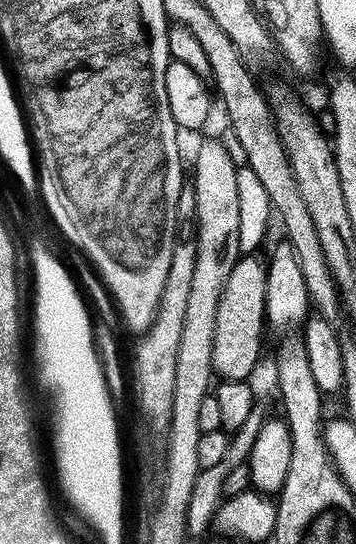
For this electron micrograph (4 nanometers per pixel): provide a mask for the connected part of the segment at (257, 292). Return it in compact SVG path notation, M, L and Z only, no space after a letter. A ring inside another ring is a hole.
M243 255L239 262L229 271L229 279L225 279L225 291L221 295L221 303L217 307L217 327L213 331L213 363L212 370L224 381L246 381L252 375L255 364L259 361L259 352L263 349L266 314L266 279L267 265L258 261L258 256Z

